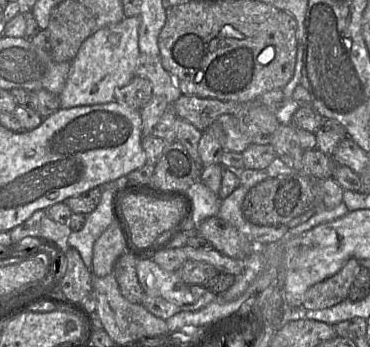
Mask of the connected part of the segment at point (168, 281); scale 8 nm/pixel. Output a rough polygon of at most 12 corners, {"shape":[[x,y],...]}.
{"shape":[[137,260],[144,293],[177,305],[193,296],[176,271]]}

